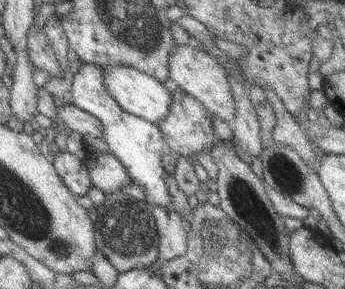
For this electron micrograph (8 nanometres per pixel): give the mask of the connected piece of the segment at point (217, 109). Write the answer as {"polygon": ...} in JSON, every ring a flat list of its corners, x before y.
{"polygon":[[187,45,173,46,167,60,167,73,167,79,169,78,185,94,198,101,211,116,227,124,232,121,236,107,227,85,226,72,205,51,197,52]]}

